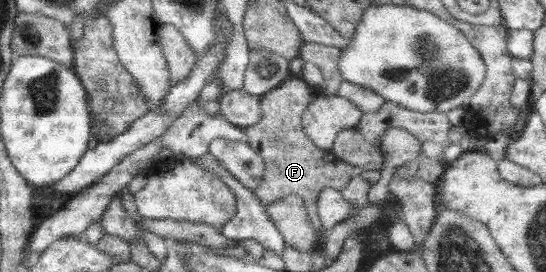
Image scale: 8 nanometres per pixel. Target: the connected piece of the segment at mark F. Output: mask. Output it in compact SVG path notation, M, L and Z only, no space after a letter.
M300 76L289 77L279 86L276 86L261 96L261 112L263 116L258 123L250 125L244 130L247 133L248 145L258 153L265 163L265 172L262 181L260 185L256 189L252 189L252 191L258 196L258 199L266 205L286 195L299 195L304 200L310 223L321 233L324 227L317 212L317 199L320 191L327 187L341 190L350 183L352 176L358 170L355 166L338 159L331 152L318 148L304 133L301 117L306 106L316 97L316 93L317 90L314 90L302 80Z

